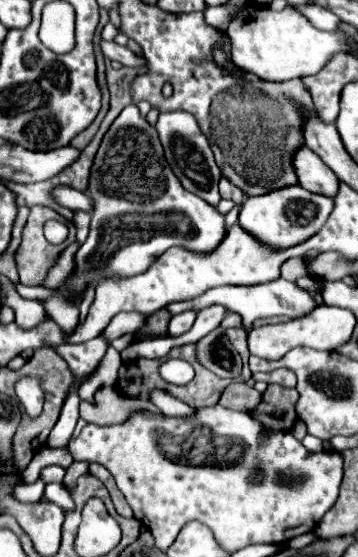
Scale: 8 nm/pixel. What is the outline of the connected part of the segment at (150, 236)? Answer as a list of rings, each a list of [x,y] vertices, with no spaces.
[[[128,105],[106,133],[92,165],[88,193],[96,201],[90,235],[78,249],[74,275],[62,285],[64,289],[84,291],[84,287],[98,285],[98,281],[106,277],[132,277],[144,273],[168,247],[174,245],[198,253],[208,253],[214,251],[226,235],[224,217],[218,213],[218,209],[180,185],[164,157],[156,129],[140,115],[136,105]]]

